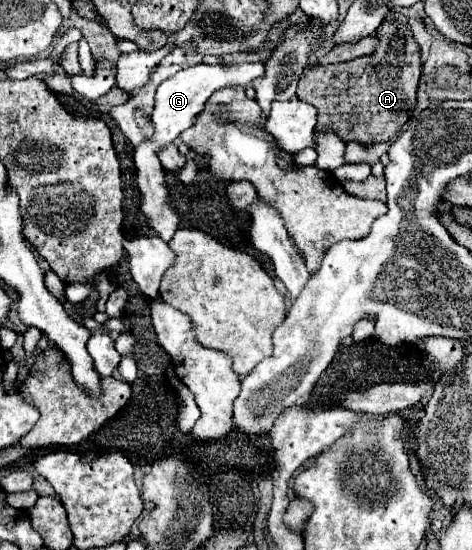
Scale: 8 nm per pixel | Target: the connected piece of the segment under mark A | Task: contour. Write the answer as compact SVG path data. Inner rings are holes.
M384 20L382 26L376 30L378 46L370 56L354 58L342 64L328 64L328 66L310 66L302 72L302 80L298 82L298 100L312 104L318 110L318 124L316 132L332 130L344 142L362 142L362 144L378 144L396 138L402 126L412 118L416 106L416 90L422 74L422 62L418 54L418 44L414 42L410 28L406 22L400 20Z

